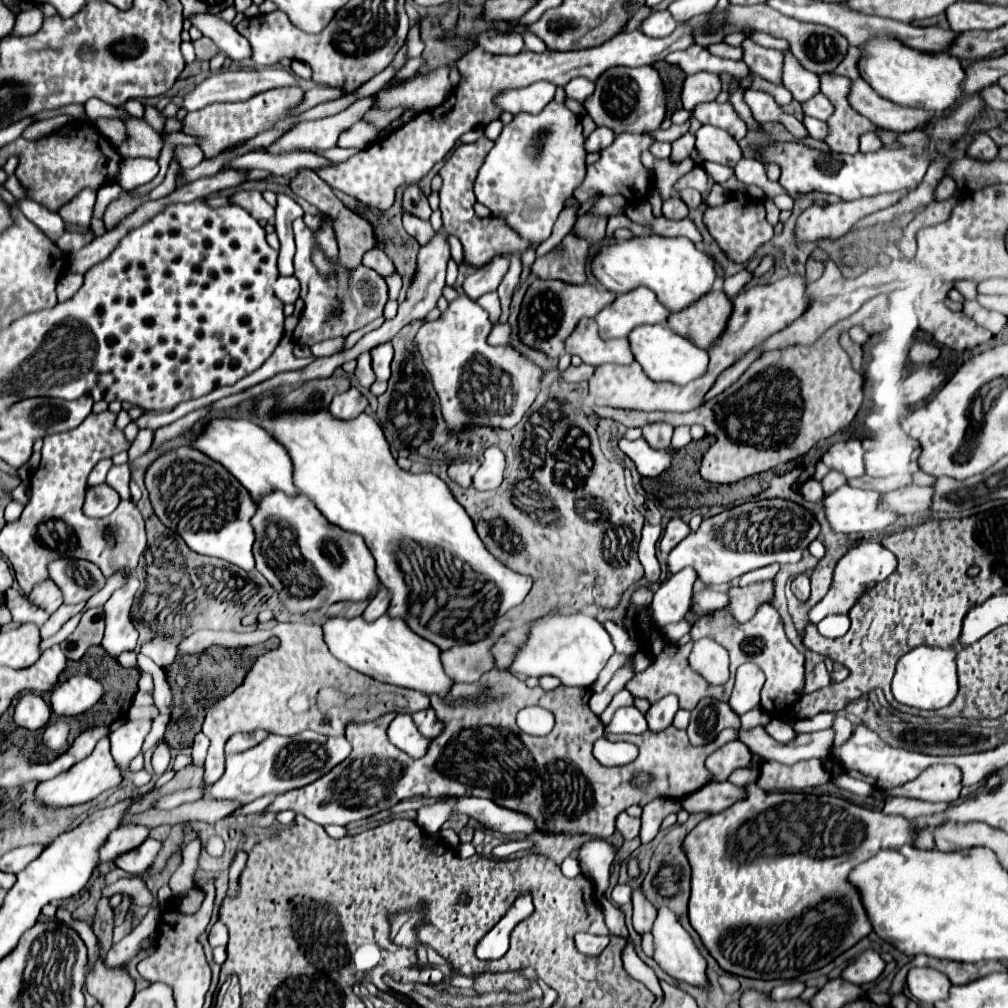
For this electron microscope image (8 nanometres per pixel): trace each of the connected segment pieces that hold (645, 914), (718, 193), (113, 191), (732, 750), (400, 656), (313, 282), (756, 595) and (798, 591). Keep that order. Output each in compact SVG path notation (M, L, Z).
M637 888L633 892L633 926L635 926L635 930L639 934L649 934L655 920L657 920L657 908L653 908L641 894L641 888Z
M715 184L715 186L711 188L711 194L709 194L709 198L707 198L705 202L707 202L709 206L723 206L727 200L729 200L729 190L725 190L723 186Z
M109 182L109 184L101 186L99 192L97 192L97 204L95 204L93 216L101 218L103 212L105 212L105 206L109 206L109 202L113 202L113 198L117 198L117 194L121 194L121 186L119 184Z
M729 742L717 752L713 752L705 766L713 772L713 782L723 782L735 768L749 766L749 748L743 742Z
M385 614L375 622L365 622L361 616L351 620L333 618L325 622L323 632L329 650L337 660L379 682L411 688L427 696L435 694L439 698L447 698L455 684L441 664L441 650L433 646L433 642L413 634L399 618L389 618Z
M301 218L293 222L295 232L295 276L301 282L301 298L305 302L305 310L301 314L301 320L297 328L293 330L293 340L301 344L313 344L327 338L339 338L347 336L353 330L359 330L367 326L369 322L383 316L383 306L387 302L387 284L383 276L379 276L375 270L367 266L357 266L353 270L347 270L345 266L337 266L329 274L317 272L311 256L315 246L323 246L323 254L329 264L337 264L337 240L333 234L333 224L323 222L319 230L311 230L305 226Z
M759 582L759 584L751 584L751 586L737 586L733 590L729 590L731 602L729 602L729 610L733 616L737 616L739 622L749 620L755 614L755 608L761 602L769 602L773 594L773 582Z
M799 574L791 583L793 594L799 600L807 600L810 595L810 579L805 574Z

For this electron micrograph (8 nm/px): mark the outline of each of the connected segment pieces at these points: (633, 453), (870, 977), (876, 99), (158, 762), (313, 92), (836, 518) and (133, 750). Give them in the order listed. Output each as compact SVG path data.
M623 438L619 440L619 448L635 462L637 472L641 476L655 478L665 470L669 470L673 464L673 454L669 450L655 450L645 442L645 438L639 438L633 442Z
M869 948L869 950L861 952L861 954L853 960L853 964L849 964L849 966L841 972L841 978L847 980L847 982L853 982L853 984L859 984L859 986L861 986L861 984L865 984L865 982L877 980L877 978L881 976L883 968L885 968L883 958L881 958L873 948Z
M863 78L851 82L847 100L853 110L869 118L877 128L891 132L909 132L917 128L917 118L933 118L933 114L929 112L909 110L905 106L897 106L887 98L881 98Z
M161 744L161 746L157 746L155 752L153 752L153 770L155 770L157 774L163 774L167 768L169 768L169 754L167 754L165 746Z
M315 86L311 90L305 92L305 102L299 106L299 112L305 112L307 108L313 108L321 102L329 102L329 100L337 100L343 98L345 90L343 88L331 88L331 86Z
M841 486L823 498L823 506L831 526L837 532L885 532L891 530L899 514L883 508L883 494Z
M129 720L109 736L111 754L117 760L117 764L121 766L125 780L133 778L133 772L129 770L129 762L141 752L141 746L143 746L143 740L145 740L149 728L151 728L149 720L133 720L133 722Z

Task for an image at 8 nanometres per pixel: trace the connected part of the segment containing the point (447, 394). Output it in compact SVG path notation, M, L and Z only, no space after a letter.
M459 296L439 320L427 322L417 332L417 348L433 378L449 430L461 430L465 424L513 428L521 422L539 392L541 370L509 346L489 346L489 330L491 320L487 310L475 300Z

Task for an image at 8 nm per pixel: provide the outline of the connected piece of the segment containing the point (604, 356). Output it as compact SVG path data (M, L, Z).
M583 318L573 334L565 342L565 352L577 354L585 364L601 366L601 364L623 364L635 360L631 352L631 344L627 338L601 340L597 332L597 322Z

